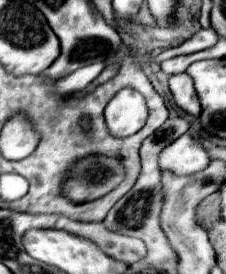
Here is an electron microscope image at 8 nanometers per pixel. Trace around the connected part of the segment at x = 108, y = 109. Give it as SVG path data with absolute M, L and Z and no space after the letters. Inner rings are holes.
M123 88L105 106L105 118L113 136L135 134L147 122L145 98L133 88Z

